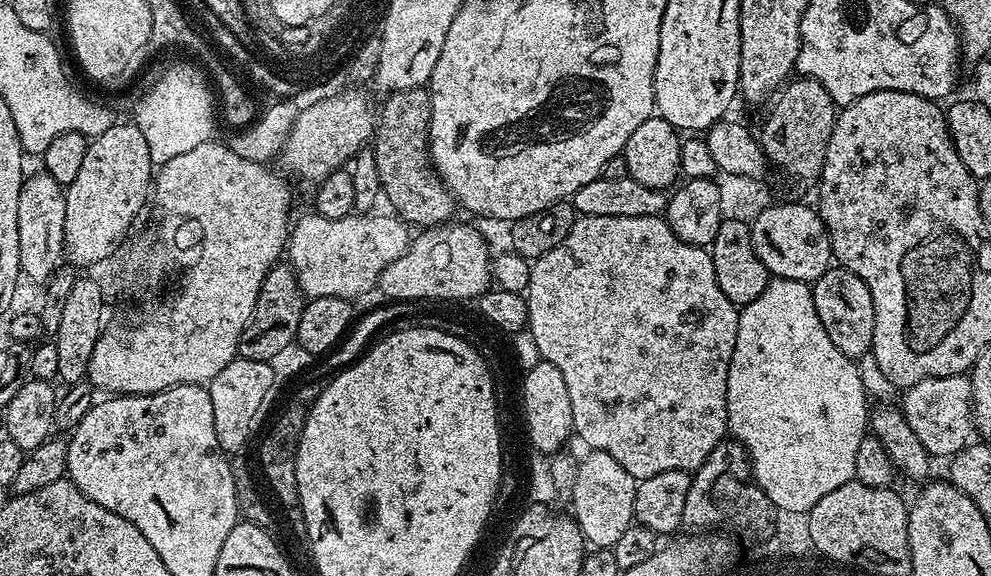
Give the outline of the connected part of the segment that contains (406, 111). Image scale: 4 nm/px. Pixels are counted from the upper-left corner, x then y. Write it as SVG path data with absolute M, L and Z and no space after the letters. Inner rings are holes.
M427 87L411 88L410 90L402 90L401 92L390 94L390 98L386 101L386 106L382 106L380 110L380 121L378 122L377 130L374 133L374 143L371 145L371 150L374 154L375 165L378 168L378 178L380 179L380 191L383 199L388 199L388 204L393 213L399 216L405 224L415 226L417 229L423 230L425 228L434 228L437 224L446 224L453 219L452 211L457 211L458 204L454 199L448 187L440 179L436 173L435 166L432 165L432 156L428 153L428 131L430 130L430 106L432 105L432 98Z

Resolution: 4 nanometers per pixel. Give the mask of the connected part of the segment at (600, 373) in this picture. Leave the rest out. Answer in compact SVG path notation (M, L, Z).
M580 216L574 222L574 226L570 226L570 234L566 234L566 238L562 238L562 242L558 242L558 246L554 246L554 250L550 250L546 254L542 254L536 260L531 261L529 270L529 284L526 289L526 299L528 303L528 323L527 331L532 333L534 342L538 342L538 350L540 358L546 362L550 362L550 366L558 366L558 371L562 373L562 379L566 381L566 391L570 393L570 410L572 411L572 431L587 447L593 452L605 452L610 454L610 458L614 458L614 462L618 462L618 466L622 466L622 470L626 470L626 474L630 474L636 481L645 480L646 478L654 478L654 474L662 474L666 470L682 470L691 473L693 470L702 466L702 462L706 462L706 458L714 450L714 446L718 446L721 440L725 439L728 432L728 403L726 402L726 386L728 385L728 371L730 370L730 362L734 354L734 342L738 334L738 318L740 313L737 305L732 303L730 298L726 298L726 294L722 294L722 286L718 286L718 278L714 274L714 262L712 261L712 253L708 248L699 248L693 244L682 242L682 238L678 238L678 234L674 234L674 230L670 230L668 221L663 216L635 216L634 218L598 218L597 216Z

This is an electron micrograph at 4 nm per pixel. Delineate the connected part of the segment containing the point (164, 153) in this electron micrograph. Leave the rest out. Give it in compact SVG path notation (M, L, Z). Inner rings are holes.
M176 64L168 68L152 84L152 89L136 104L134 123L142 135L146 137L146 146L150 146L150 158L153 165L159 166L170 162L170 158L178 158L178 154L186 154L186 150L194 150L194 146L202 146L202 142L213 139L216 128L217 109L214 106L214 92L208 89L204 76L192 64Z

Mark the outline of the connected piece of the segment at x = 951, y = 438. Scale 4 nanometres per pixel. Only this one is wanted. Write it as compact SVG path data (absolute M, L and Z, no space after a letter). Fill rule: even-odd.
M967 375L922 378L922 382L914 382L914 386L903 389L902 396L902 411L912 431L912 439L922 442L929 456L957 456L973 439L972 382Z

